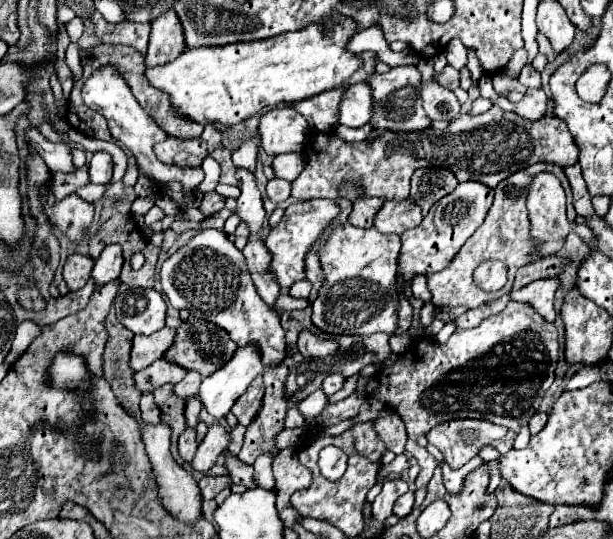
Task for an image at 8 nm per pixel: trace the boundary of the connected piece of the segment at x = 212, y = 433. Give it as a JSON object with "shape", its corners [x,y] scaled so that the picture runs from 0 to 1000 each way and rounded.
{"shape":[[[346,788],[339,796],[333,822],[323,826],[323,837],[310,859],[313,870],[323,878],[339,878],[343,866],[352,859],[352,852],[362,844],[362,837],[372,833],[372,822],[375,822],[375,807],[359,788]]]}

